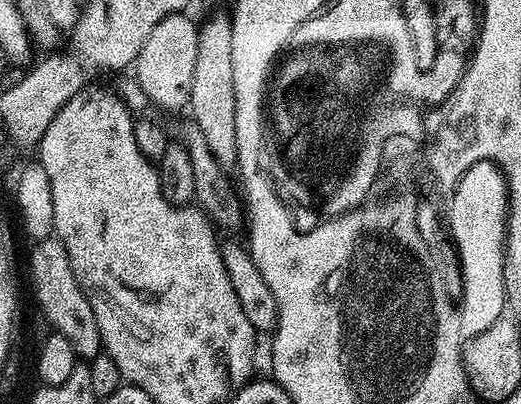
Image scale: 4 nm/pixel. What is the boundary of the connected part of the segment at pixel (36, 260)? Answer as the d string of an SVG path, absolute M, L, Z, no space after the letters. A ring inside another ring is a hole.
M57 238L37 241L33 247L30 252L30 280L34 283L34 296L38 299L37 311L44 316L47 325L53 331L68 338L68 342L72 342L72 350L76 350L79 361L89 362L96 359L103 351L100 330L96 326L96 314L92 314L92 306L76 282L76 274L72 274L68 250L64 250L64 246Z

